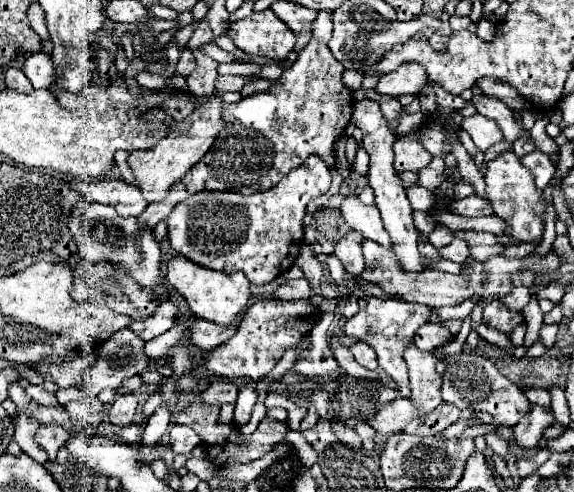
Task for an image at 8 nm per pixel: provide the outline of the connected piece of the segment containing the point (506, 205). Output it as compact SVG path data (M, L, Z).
M504 151L488 163L486 197L492 201L494 213L508 223L508 235L520 241L540 241L544 233L544 193L536 191L532 173L520 163L514 151Z

